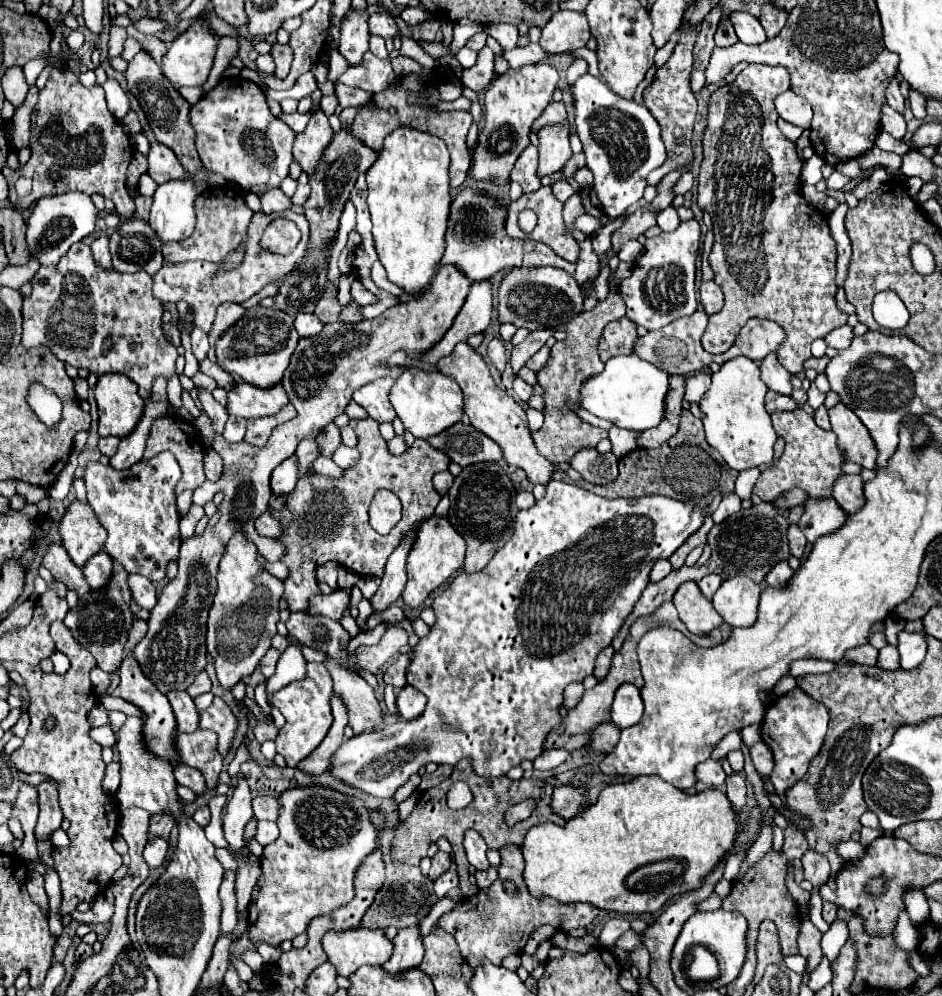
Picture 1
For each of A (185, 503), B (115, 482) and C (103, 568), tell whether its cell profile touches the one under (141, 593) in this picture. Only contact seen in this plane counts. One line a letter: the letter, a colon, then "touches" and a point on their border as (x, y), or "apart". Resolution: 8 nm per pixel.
A: apart
B: touches (143, 576)
C: apart

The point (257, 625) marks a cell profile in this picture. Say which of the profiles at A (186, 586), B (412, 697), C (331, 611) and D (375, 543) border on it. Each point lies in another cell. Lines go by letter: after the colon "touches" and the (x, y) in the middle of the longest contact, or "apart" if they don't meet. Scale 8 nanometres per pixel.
A: touches (216, 579)
B: apart
C: apart
D: touches (283, 588)

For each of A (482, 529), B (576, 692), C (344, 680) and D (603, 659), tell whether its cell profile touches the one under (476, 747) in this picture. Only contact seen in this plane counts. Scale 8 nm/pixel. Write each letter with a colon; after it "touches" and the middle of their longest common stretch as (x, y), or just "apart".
A: touches (497, 551)
B: touches (566, 686)
C: touches (370, 731)
D: touches (596, 658)

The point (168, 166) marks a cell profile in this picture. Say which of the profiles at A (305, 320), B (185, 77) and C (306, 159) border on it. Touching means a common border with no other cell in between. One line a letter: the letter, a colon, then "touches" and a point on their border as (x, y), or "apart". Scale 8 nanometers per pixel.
A: apart
B: apart
C: apart

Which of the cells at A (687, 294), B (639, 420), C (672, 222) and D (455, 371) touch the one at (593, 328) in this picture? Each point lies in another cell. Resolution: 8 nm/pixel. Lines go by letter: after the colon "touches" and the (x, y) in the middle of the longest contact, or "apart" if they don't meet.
A: touches (624, 302)
B: touches (587, 381)
C: apart
D: touches (541, 453)

